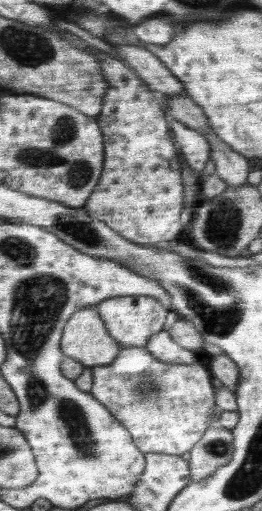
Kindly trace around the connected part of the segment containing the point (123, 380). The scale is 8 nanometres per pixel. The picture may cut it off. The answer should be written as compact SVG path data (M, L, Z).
M131 346L121 348L111 363L92 367L91 373L90 394L127 428L141 453L181 456L202 438L205 430L213 423L212 411L216 404L216 391L211 384L213 375L198 361L191 365L165 363L151 355L146 348Z

